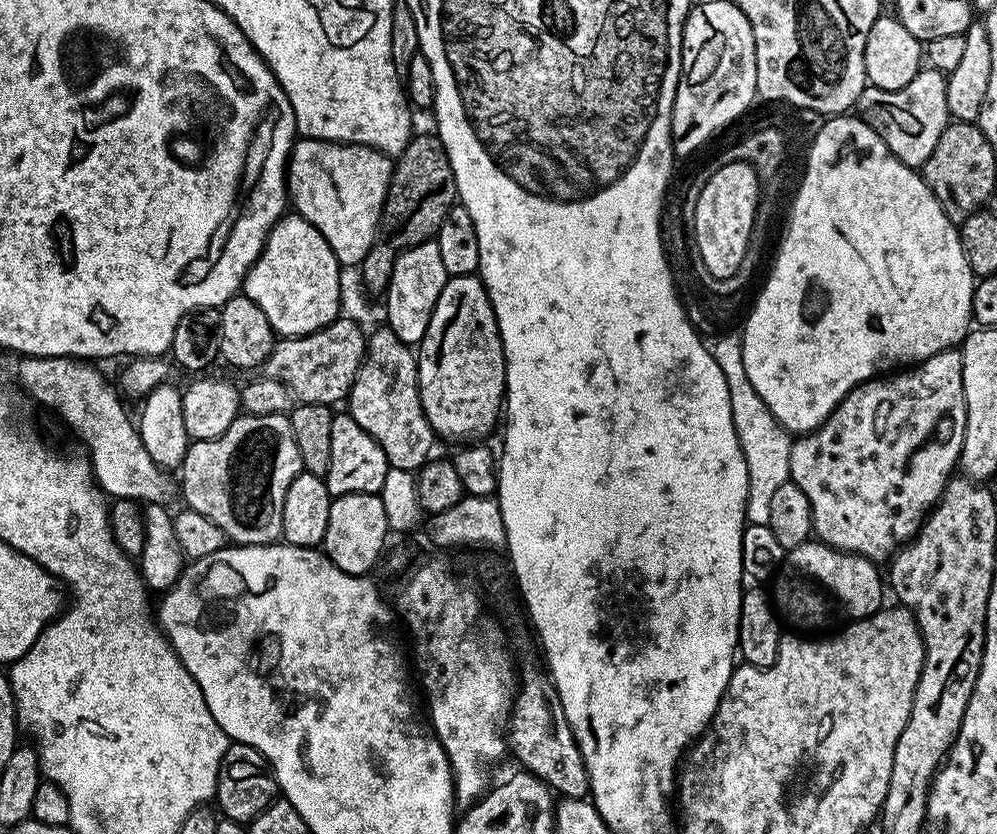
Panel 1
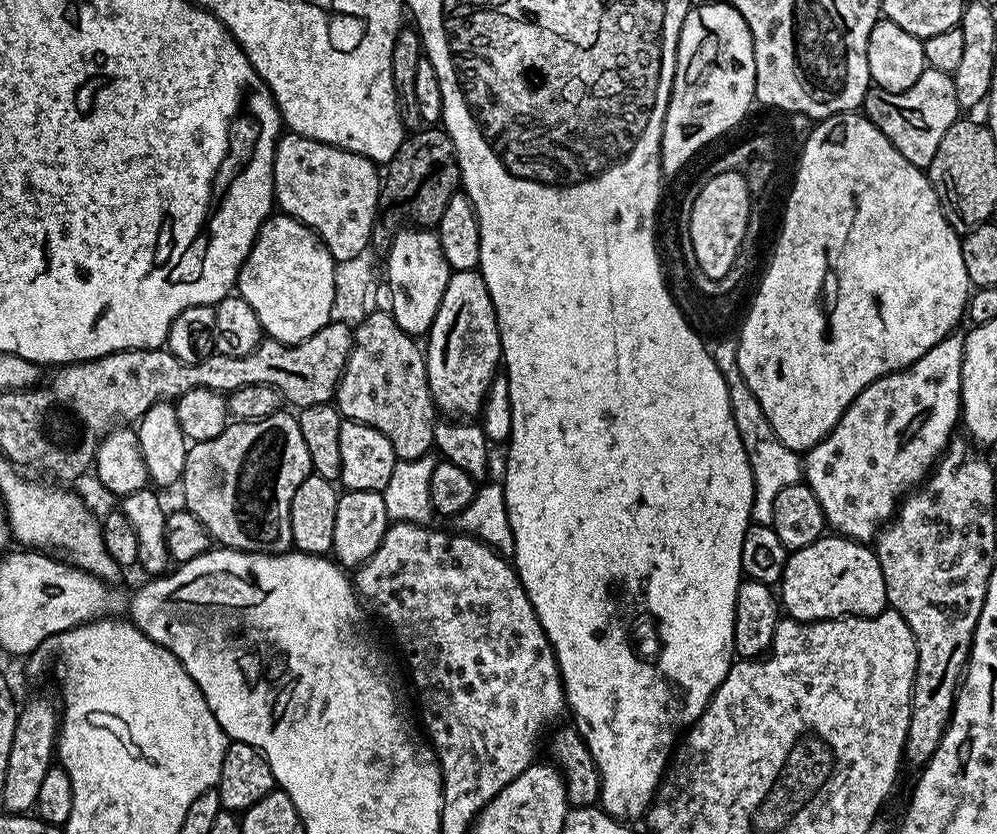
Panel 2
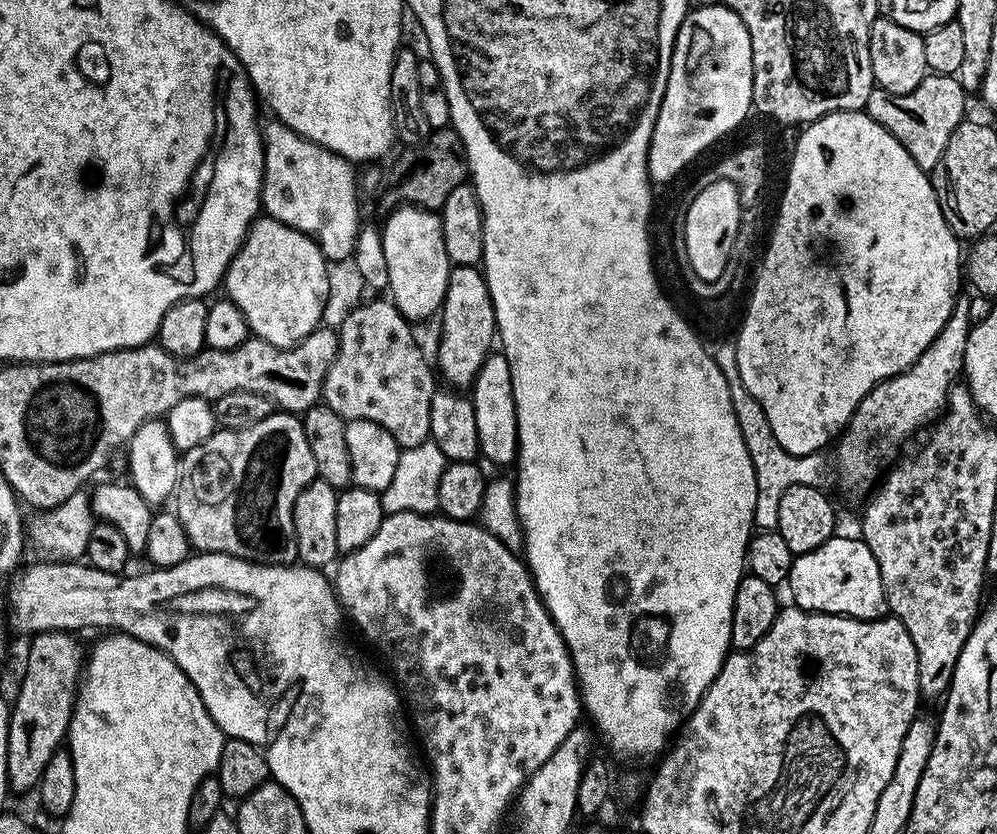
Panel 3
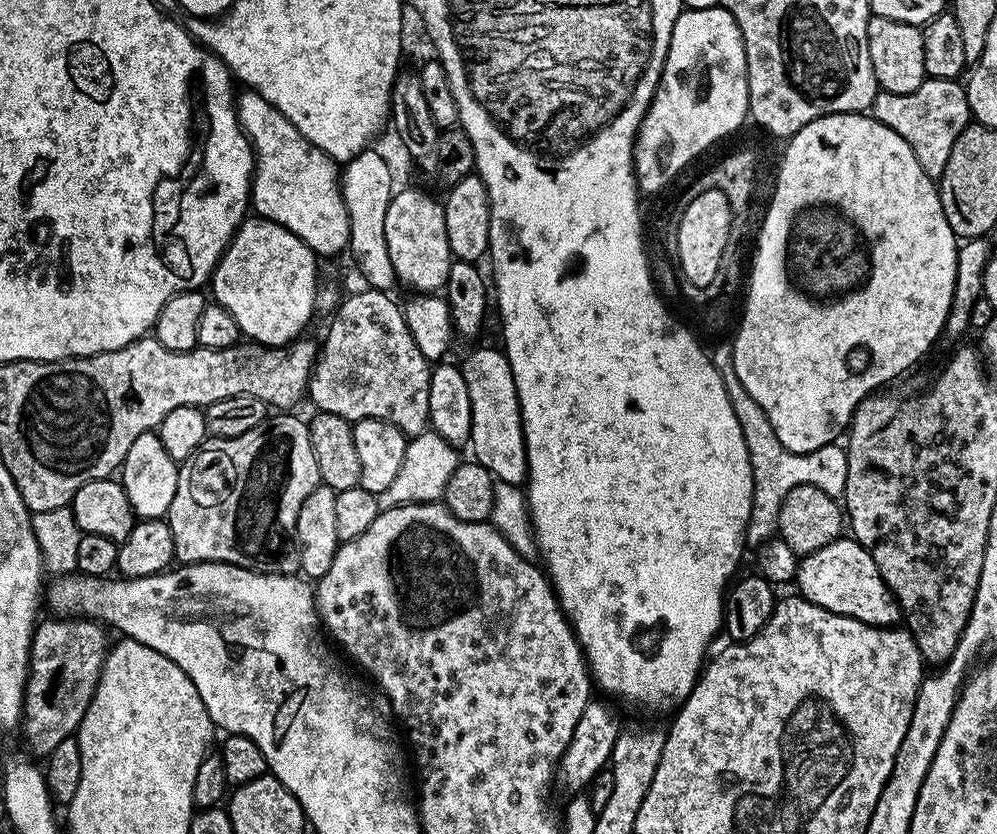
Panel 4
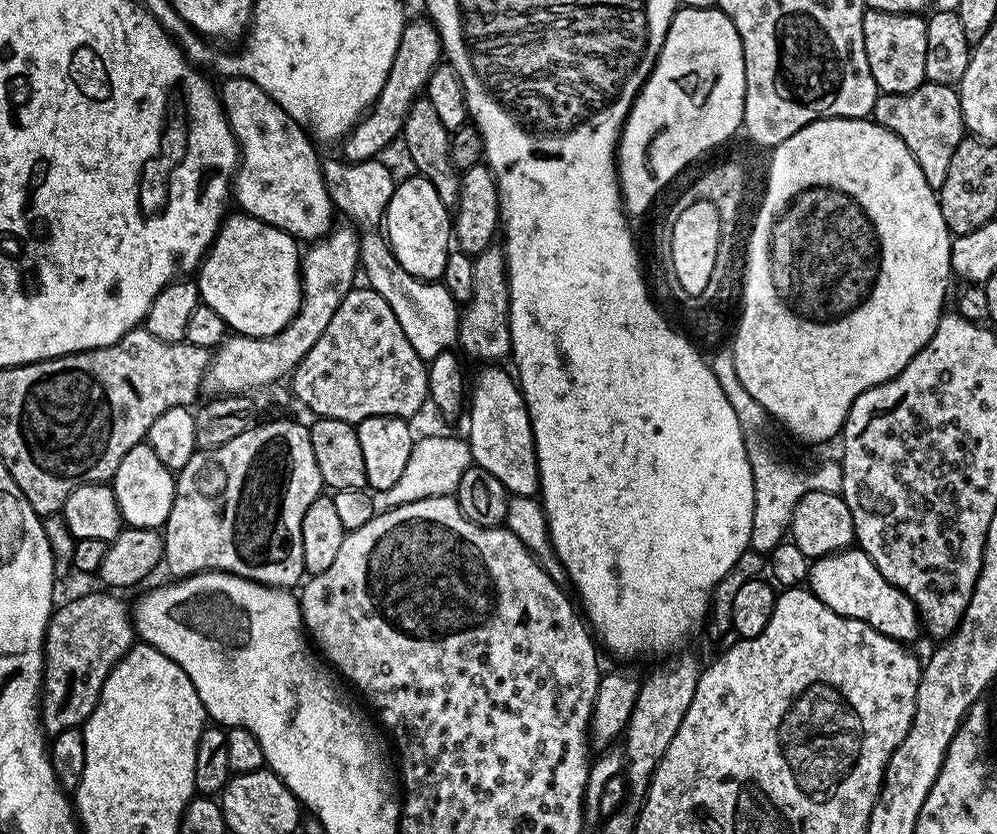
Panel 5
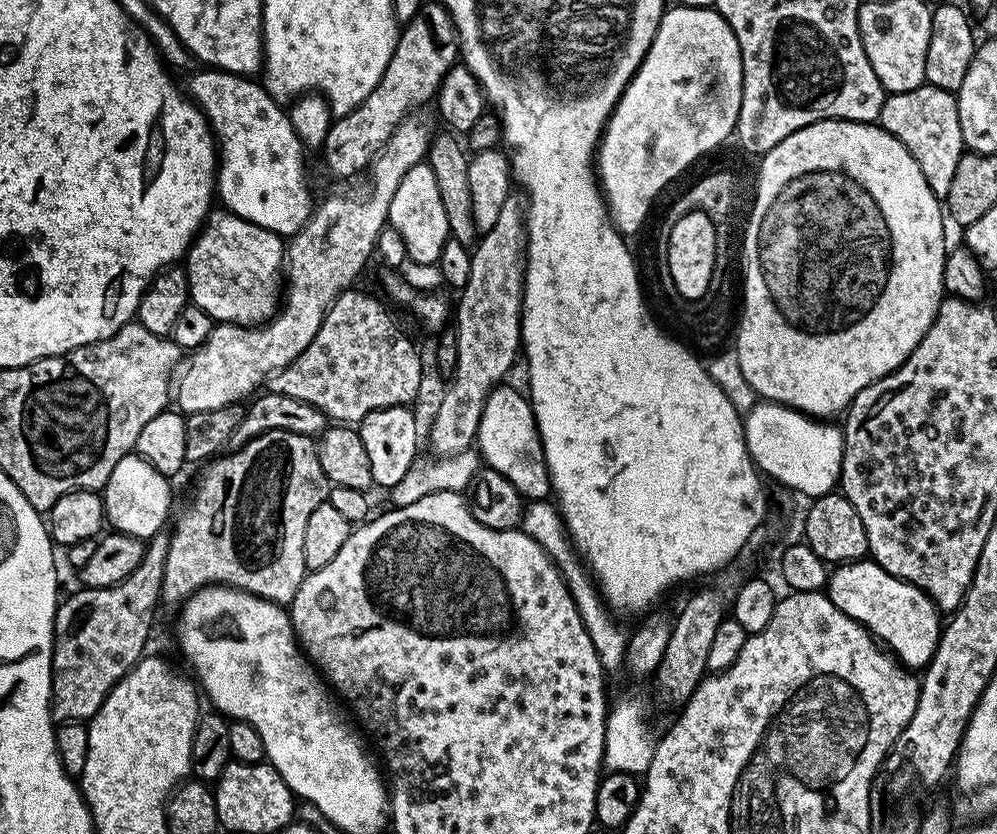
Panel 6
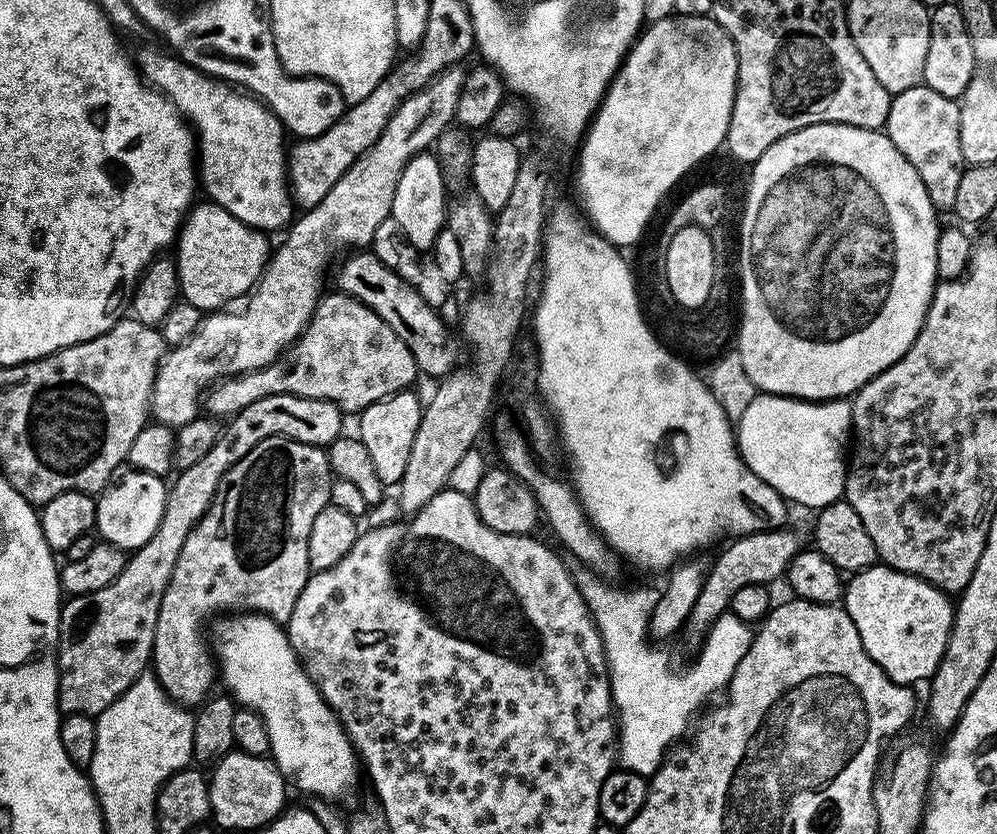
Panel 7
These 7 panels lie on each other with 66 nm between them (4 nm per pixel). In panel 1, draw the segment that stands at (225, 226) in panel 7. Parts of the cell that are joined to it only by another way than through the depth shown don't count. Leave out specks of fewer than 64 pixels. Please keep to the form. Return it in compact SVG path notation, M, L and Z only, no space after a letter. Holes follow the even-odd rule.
M285 214L270 230L259 258L244 276L242 292L266 314L266 322L277 337L308 336L340 315L341 269L334 250L314 225L301 216Z

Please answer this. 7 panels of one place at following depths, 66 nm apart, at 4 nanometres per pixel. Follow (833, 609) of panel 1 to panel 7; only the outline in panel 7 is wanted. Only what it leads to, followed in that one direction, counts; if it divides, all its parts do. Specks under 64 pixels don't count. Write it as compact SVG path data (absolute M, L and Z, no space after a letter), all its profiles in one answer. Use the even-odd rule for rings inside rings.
M877 562L870 568L863 568L849 580L852 581L849 584L847 581L842 588L842 607L854 622L866 654L870 654L874 662L878 662L881 670L895 684L916 686L919 680L931 681L932 675L942 662L942 654L946 650L952 629L954 604L953 601L948 601L951 600L949 593L935 588L922 578L894 570L883 562Z

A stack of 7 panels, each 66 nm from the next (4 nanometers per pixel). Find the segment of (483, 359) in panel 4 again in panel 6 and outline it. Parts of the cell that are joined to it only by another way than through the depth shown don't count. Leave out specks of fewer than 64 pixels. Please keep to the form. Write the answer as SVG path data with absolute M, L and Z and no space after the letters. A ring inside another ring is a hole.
M497 385L487 396L476 431L477 451L483 463L502 474L523 499L545 500L552 491L531 401L521 391L506 385Z

